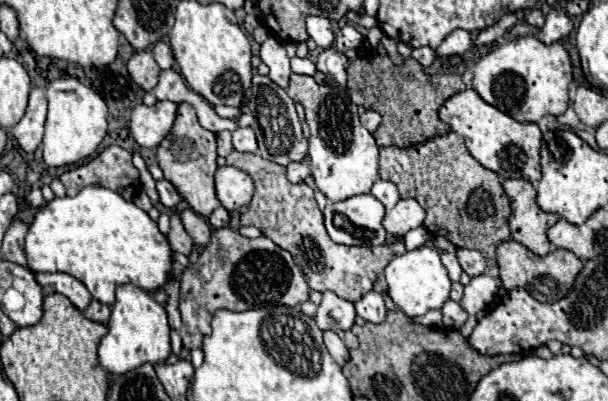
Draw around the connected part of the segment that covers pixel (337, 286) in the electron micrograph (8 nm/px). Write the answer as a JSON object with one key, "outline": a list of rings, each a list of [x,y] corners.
{"outline":[[[232,150],[226,156],[226,164],[248,172],[256,186],[248,212],[242,214],[242,226],[256,226],[264,236],[268,236],[280,248],[288,250],[302,268],[312,290],[332,290],[340,298],[356,302],[374,288],[374,280],[384,272],[386,264],[406,252],[404,242],[386,242],[380,246],[342,246],[332,242],[324,228],[324,218],[314,200],[312,188],[304,182],[288,182],[286,168],[274,164],[272,160],[266,160],[258,154]]]}

